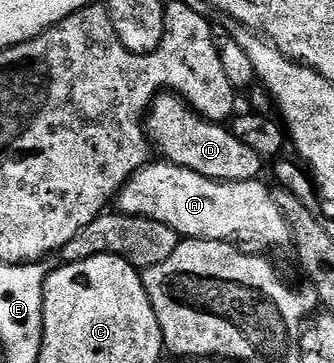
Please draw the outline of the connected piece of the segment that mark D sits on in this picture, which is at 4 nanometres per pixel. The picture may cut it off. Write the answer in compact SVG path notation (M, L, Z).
M164 91L151 102L145 118L147 140L154 152L159 153L164 162L189 171L197 171L205 179L241 183L253 181L260 176L265 165L264 158L257 155L250 147L245 147L241 139L232 135L226 124L206 121L200 117L178 93Z

